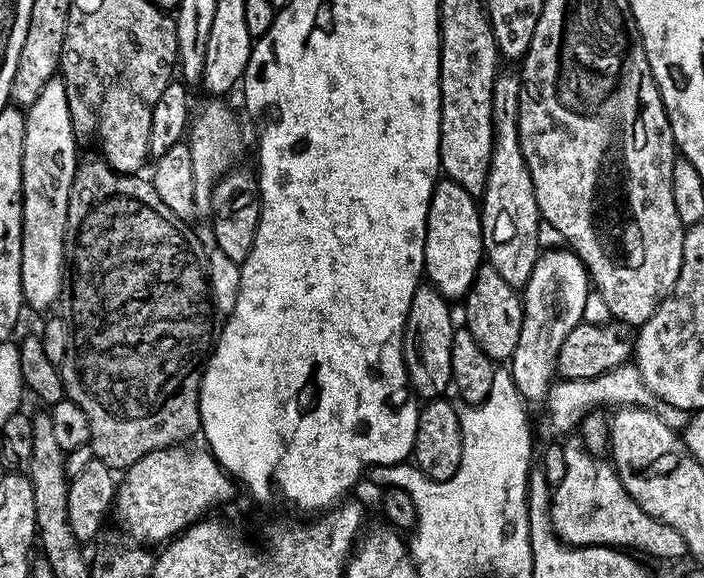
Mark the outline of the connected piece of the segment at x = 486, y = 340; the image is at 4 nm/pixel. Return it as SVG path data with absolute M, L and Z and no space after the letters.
M486 262L481 263L476 271L472 289L463 297L464 320L468 333L486 350L486 354L494 362L511 361L514 350L518 346L518 334L522 334L522 318L524 306L517 289L510 286L498 274L498 270L491 268Z

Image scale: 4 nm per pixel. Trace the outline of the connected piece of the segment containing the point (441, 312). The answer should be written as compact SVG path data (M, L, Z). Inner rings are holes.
M431 286L417 287L410 302L404 327L404 365L413 393L424 402L443 397L447 393L444 391L453 387L450 346L454 323L452 324L452 312L448 308L451 308L449 301Z

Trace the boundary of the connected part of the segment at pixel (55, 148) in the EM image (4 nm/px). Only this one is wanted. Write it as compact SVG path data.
M54 75L42 86L38 98L27 105L24 118L24 153L22 154L22 290L25 305L44 312L66 288L64 235L70 186L78 167L78 141L66 102L66 86Z

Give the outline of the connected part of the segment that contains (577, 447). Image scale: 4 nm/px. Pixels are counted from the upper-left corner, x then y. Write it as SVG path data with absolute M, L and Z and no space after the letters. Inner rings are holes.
M579 439L564 444L566 478L550 492L552 529L565 544L589 546L627 546L641 548L660 560L680 560L688 556L688 546L674 526L666 526L657 516L646 514L622 486L616 469L607 459L589 452Z

